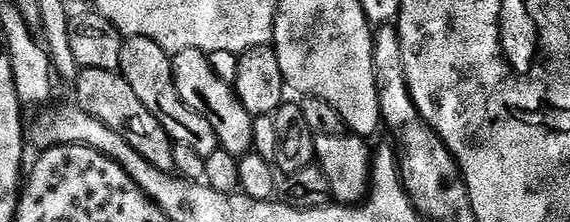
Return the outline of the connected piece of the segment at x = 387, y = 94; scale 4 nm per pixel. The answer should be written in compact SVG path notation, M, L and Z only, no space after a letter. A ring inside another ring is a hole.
M383 26L374 33L375 45L373 46L373 62L375 63L375 85L379 95L379 105L383 115L382 123L387 124L399 135L399 140L407 144L411 140L411 132L420 132L429 143L424 148L411 148L407 158L402 159L408 179L415 186L454 186L460 183L459 166L451 157L451 152L443 145L443 140L428 126L420 116L417 106L411 97L411 91L405 78L405 62L401 54L399 30L395 26Z

